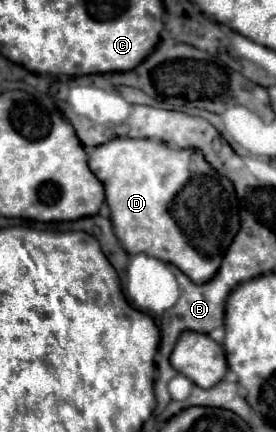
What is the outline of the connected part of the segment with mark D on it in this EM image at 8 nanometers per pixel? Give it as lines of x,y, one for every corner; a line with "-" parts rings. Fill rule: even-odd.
115,138
107,144
93,148
93,152
89,154
89,168
105,186
105,202
111,210
113,230
127,254
143,252
161,258
163,262
171,262
181,272
191,276
191,280
195,280
197,284
199,280
209,280
217,272
219,262
203,258
191,244
187,244
185,236
169,214
169,204
173,196
193,176
215,174
215,170
203,160
201,152
177,150
153,140
-
161,192
165,192
163,200

